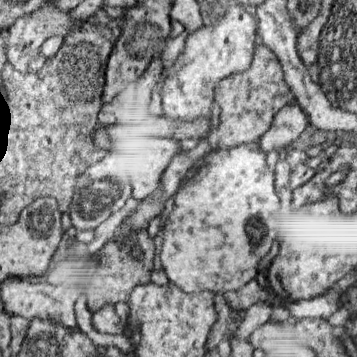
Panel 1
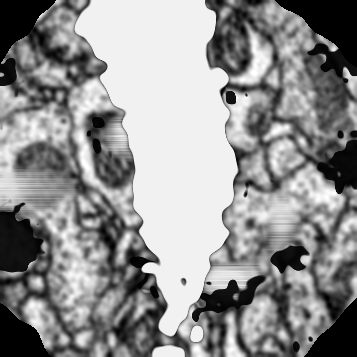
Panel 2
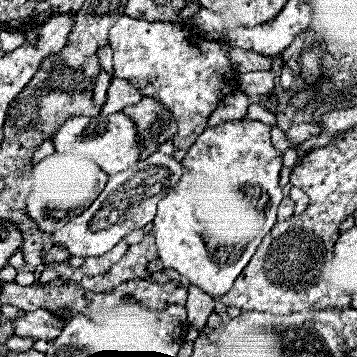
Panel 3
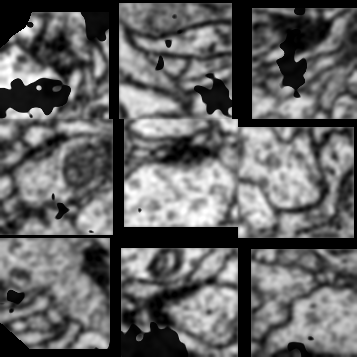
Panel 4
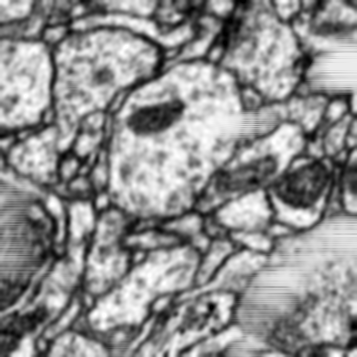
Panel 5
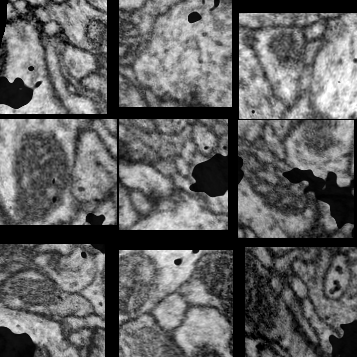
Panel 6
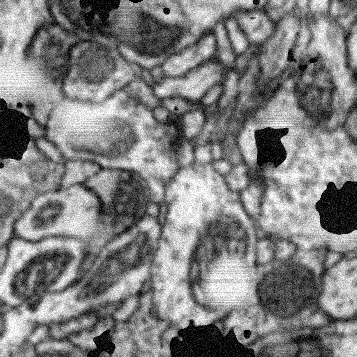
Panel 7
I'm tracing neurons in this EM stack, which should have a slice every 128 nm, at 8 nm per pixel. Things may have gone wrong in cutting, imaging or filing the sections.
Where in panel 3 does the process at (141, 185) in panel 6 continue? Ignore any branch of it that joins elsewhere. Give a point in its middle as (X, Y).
(270, 40)

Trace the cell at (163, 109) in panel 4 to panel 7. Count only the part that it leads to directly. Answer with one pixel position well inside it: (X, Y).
(34, 269)

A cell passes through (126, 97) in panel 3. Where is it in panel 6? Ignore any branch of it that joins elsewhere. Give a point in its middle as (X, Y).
(169, 310)

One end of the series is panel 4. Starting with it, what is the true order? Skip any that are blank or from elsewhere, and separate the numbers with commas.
4, 1, 5, 2, 3, 7, 6

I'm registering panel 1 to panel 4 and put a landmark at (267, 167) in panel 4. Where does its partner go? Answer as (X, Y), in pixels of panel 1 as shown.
(255, 98)

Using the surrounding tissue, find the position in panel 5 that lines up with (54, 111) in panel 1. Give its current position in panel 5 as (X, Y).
(311, 294)

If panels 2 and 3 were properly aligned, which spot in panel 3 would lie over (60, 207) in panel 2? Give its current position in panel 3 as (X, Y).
(310, 225)

